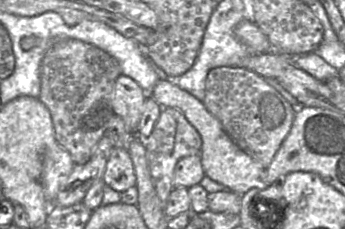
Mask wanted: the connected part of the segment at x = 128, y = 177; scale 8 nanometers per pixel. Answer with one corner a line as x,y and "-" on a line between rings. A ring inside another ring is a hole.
123,148
111,150
102,180
119,193
136,185
134,166
128,150

